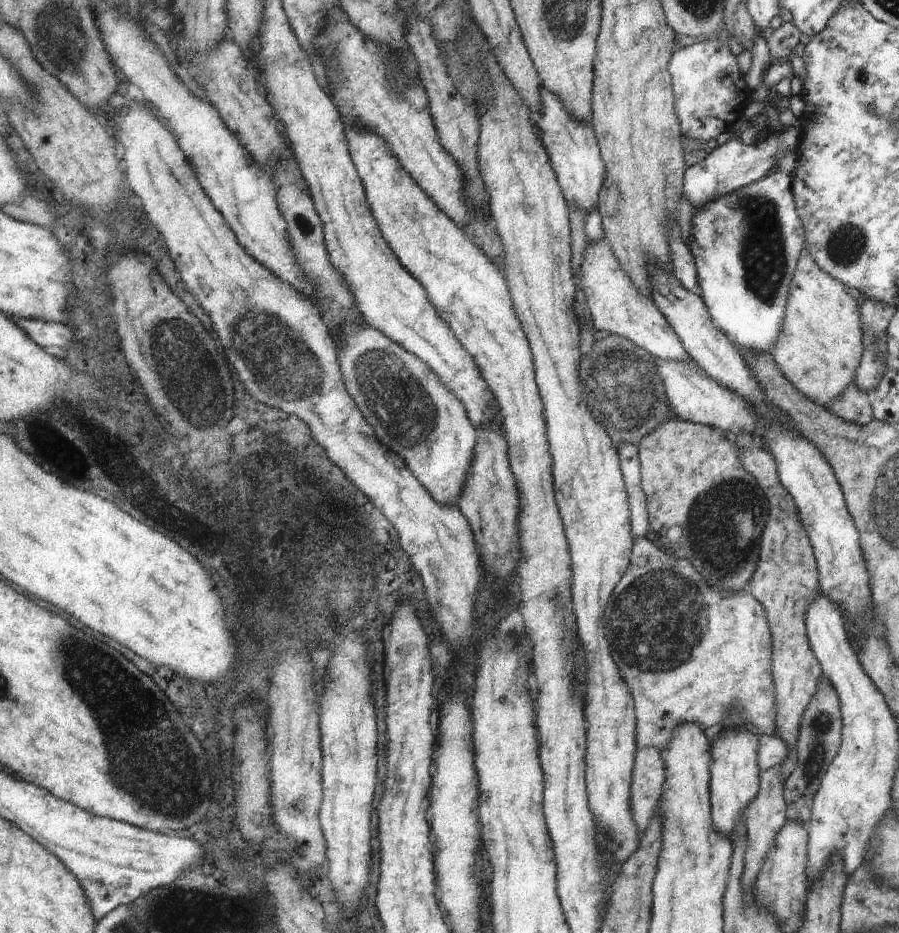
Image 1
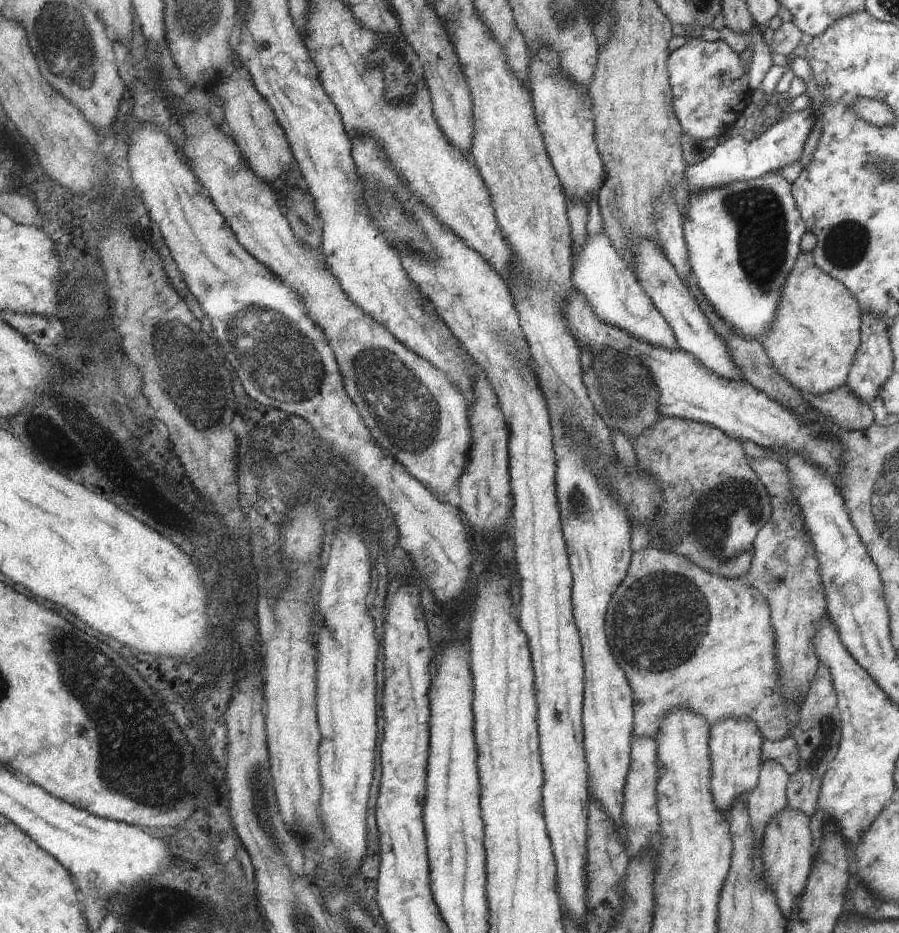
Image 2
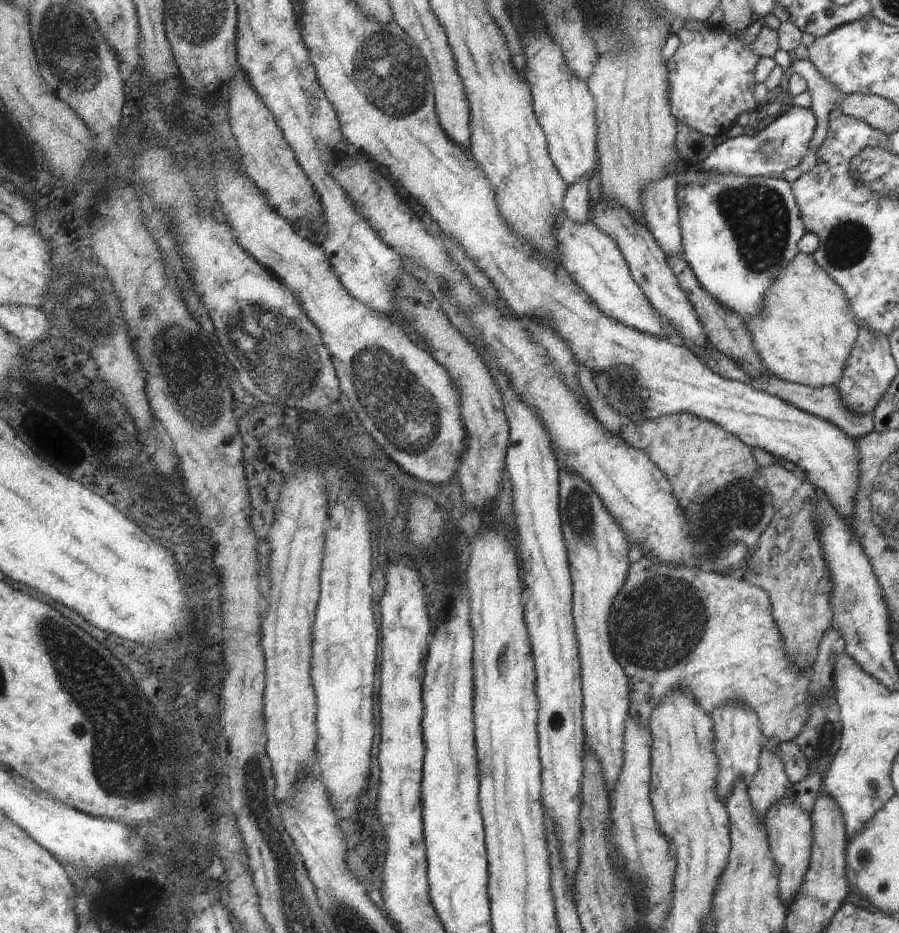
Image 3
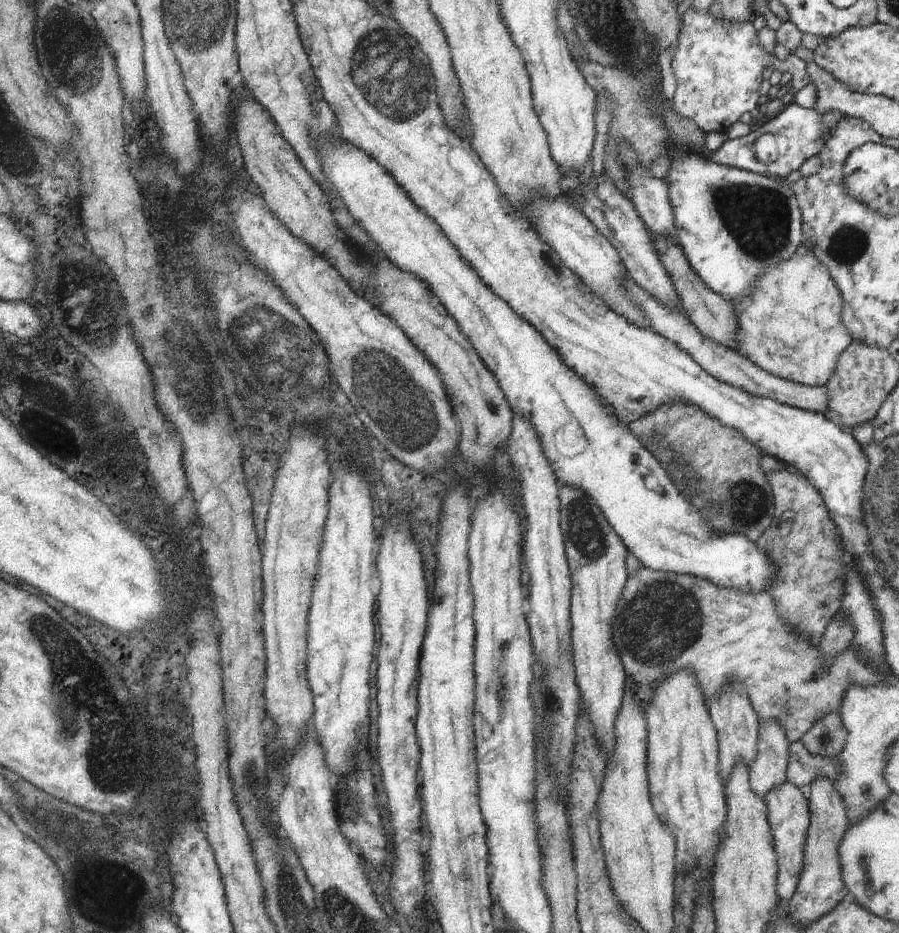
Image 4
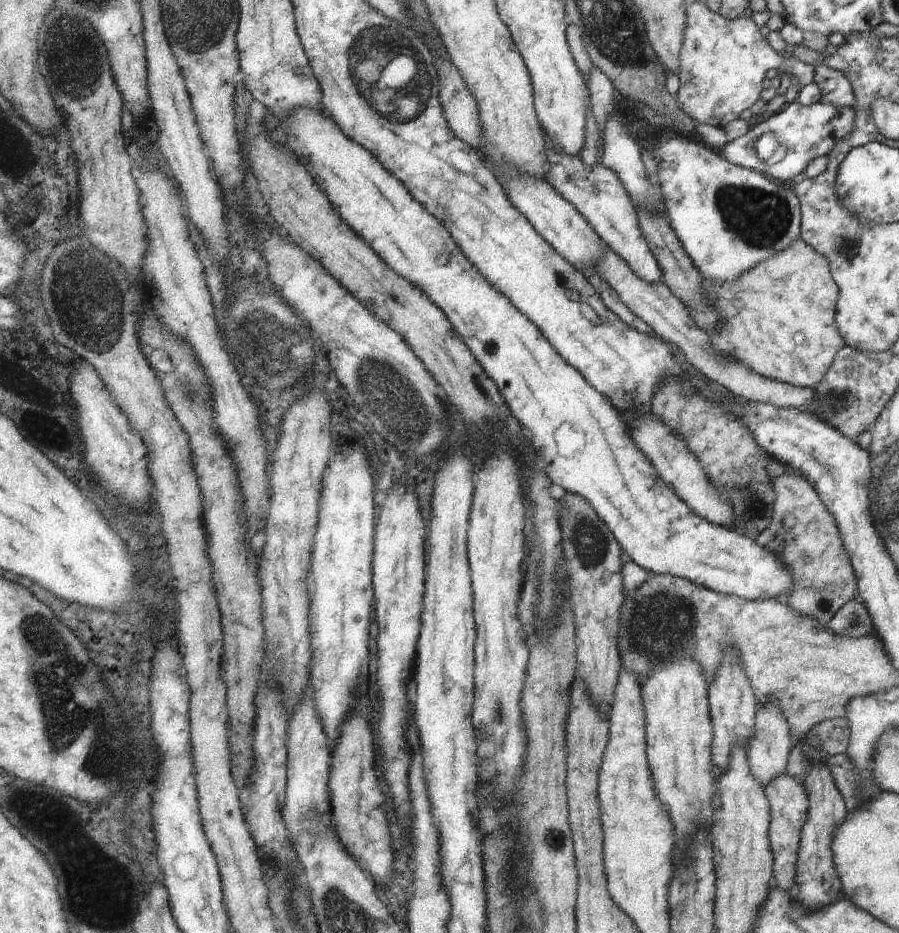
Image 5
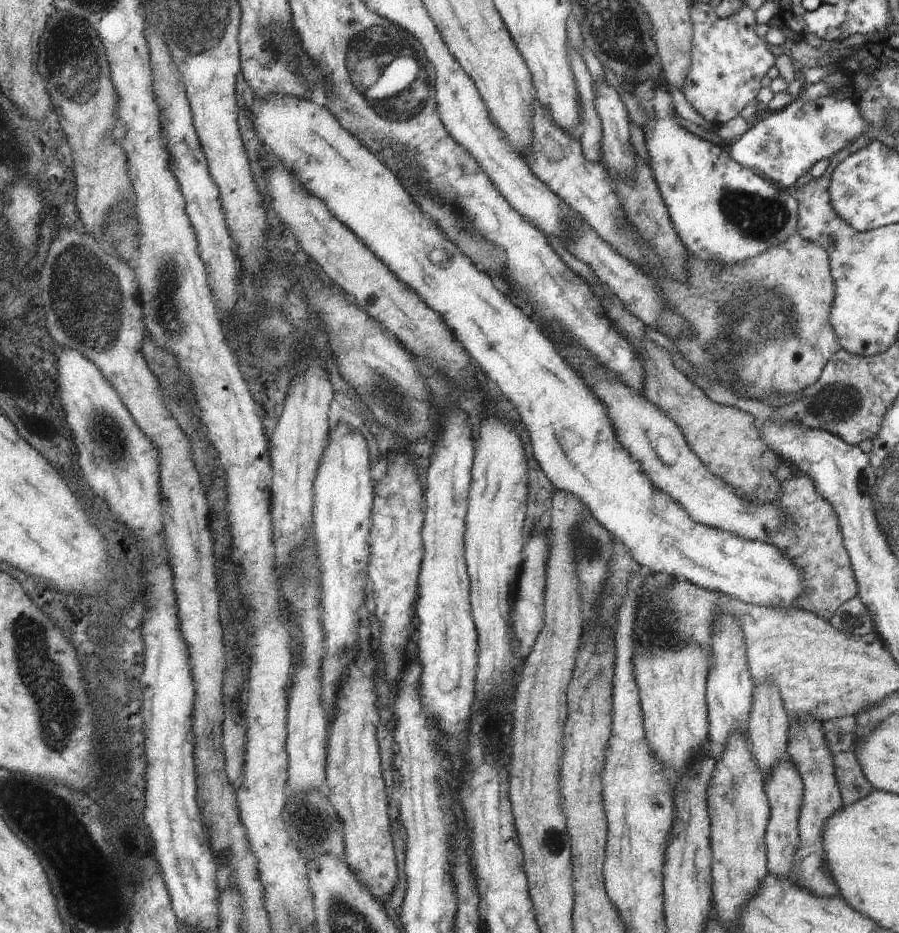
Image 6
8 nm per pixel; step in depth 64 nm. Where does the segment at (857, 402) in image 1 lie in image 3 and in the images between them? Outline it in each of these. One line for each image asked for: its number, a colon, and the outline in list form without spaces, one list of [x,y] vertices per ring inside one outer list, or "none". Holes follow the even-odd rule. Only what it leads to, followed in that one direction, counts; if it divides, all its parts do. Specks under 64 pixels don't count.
2: [[[847,384],[841,386],[839,390],[827,392],[823,396],[813,396],[813,394],[803,394],[803,400],[807,406],[819,414],[823,414],[829,422],[843,426],[845,430],[857,432],[869,428],[873,420],[873,412],[869,404],[859,400]]]
3: [[[693,350],[695,356],[711,370],[715,372],[717,376],[721,376],[723,380],[737,380],[737,382],[743,382],[743,384],[749,384],[753,386],[755,390],[761,390],[769,396],[775,396],[779,400],[783,400],[785,404],[805,412],[805,414],[811,414],[831,426],[835,426],[841,434],[845,434],[847,438],[853,438],[853,436],[863,436],[867,432],[873,430],[873,414],[871,412],[853,412],[849,410],[843,400],[841,400],[841,394],[839,394],[839,388],[837,386],[827,386],[827,388],[817,388],[817,390],[811,390],[811,388],[805,388],[805,386],[797,386],[797,384],[785,384],[777,378],[757,378],[757,380],[749,380],[745,376],[745,372],[741,372],[741,368],[737,368],[733,362],[729,362],[725,356],[721,356],[719,352],[713,352],[713,350]]]

